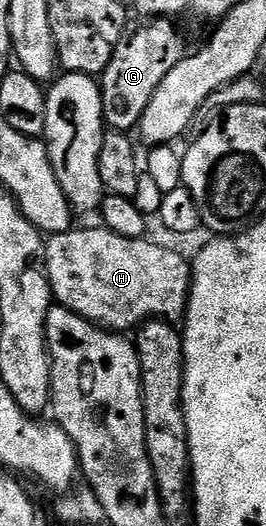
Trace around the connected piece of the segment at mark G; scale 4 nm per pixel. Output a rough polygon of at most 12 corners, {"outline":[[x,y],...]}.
{"outline":[[168,18],[118,42],[99,77],[105,125],[131,133],[186,55]]}

